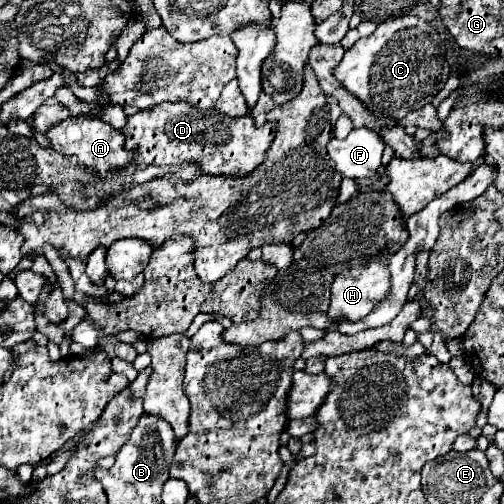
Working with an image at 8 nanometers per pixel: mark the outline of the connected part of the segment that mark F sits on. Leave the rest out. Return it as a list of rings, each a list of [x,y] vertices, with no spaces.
[[[362,127],[362,129],[352,129],[350,135],[340,141],[340,139],[330,139],[328,143],[328,157],[336,163],[336,169],[342,177],[372,177],[376,169],[382,165],[382,151],[384,151],[384,141],[378,133]]]

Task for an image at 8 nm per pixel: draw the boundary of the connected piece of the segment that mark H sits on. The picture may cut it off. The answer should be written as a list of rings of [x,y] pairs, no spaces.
[[[370,261],[370,265],[360,265],[360,267],[342,271],[342,275],[336,275],[332,281],[332,297],[330,297],[328,317],[336,325],[342,321],[356,323],[360,319],[364,319],[380,299],[384,299],[388,289],[390,289],[390,273],[388,273],[388,267],[380,261]]]

